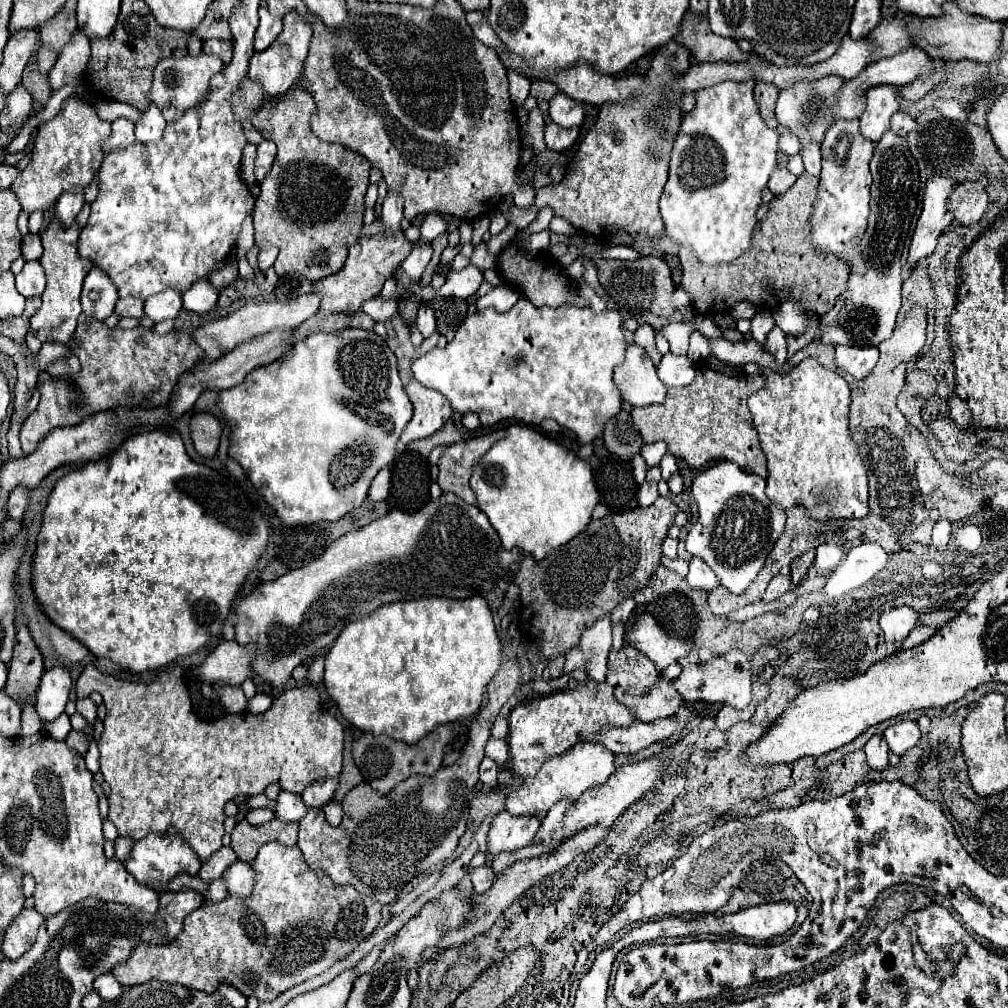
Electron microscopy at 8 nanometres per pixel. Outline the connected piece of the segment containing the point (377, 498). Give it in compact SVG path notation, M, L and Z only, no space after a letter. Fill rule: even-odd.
M383 468L383 472L379 472L379 476L375 476L371 488L369 488L369 498L373 502L383 502L389 496L391 490L391 470Z

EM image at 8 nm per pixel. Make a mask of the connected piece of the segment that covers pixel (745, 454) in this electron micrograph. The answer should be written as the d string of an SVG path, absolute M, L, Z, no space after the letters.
M697 366L695 380L689 386L669 388L663 404L633 408L631 416L645 442L667 442L667 452L683 460L689 468L701 468L713 460L729 460L765 478L765 454L747 408L747 398L761 386L763 378L759 374L725 376L711 368Z

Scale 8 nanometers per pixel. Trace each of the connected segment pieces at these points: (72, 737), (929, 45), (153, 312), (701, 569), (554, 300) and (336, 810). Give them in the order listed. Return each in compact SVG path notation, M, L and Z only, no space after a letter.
M71 730L69 736L67 736L67 746L77 750L79 756L85 756L87 754L87 748L89 748L89 736L85 736L83 732L77 732L77 730Z
M951 2L943 4L943 12L937 18L931 18L931 40L929 40L929 20L921 20L917 16L907 16L907 30L911 34L911 42L927 52L933 60L945 60L945 62L959 62L959 60L975 60L981 64L987 64L997 58L999 54L999 42L1001 42L1001 30L1005 24L991 22L981 16L967 16L965 12L959 12Z
M167 288L145 300L145 316L149 316L153 322L169 320L177 316L181 306L183 306L183 294L179 290Z
M693 558L691 564L689 564L687 584L693 590L703 590L703 592L709 594L709 592L713 592L719 586L719 580L717 580L717 576L711 572L711 568L705 562L699 562L699 560Z
M543 208L539 212L539 216L535 218L535 222L531 226L527 226L527 230L523 230L517 238L513 238L503 248L503 252L499 254L499 260L497 260L497 274L499 274L499 278L503 282L507 282L521 296L525 294L525 298L531 300L537 308L541 308L541 306L561 308L561 306L569 304L569 294L573 294L577 290L575 282L565 274L565 268L549 252L533 252L533 250L529 250L529 248L523 246L523 242L525 242L527 236L537 234L541 230L547 230L551 218L553 218L551 208Z
M333 800L333 804L329 804L327 808L323 808L323 812L325 812L327 822L329 822L333 828L337 828L337 826L341 824L341 820L343 820L343 810L341 810L341 804L337 804L337 802Z

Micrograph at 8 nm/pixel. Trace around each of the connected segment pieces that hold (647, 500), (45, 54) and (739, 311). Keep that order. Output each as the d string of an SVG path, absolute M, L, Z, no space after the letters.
M645 482L645 484L639 488L637 502L639 502L639 506L641 506L641 508L651 506L657 498L659 498L659 494L657 494L657 484L649 484L649 482Z
M41 46L39 48L39 52L37 52L37 64L39 64L39 70L41 72L49 72L51 66L55 64L55 60L57 60L57 52L53 52L47 46Z
M739 302L739 304L735 304L733 306L733 310L731 310L731 316L735 318L735 320L741 320L741 318L753 318L753 314L755 314L755 306L753 304L747 304L747 302Z

